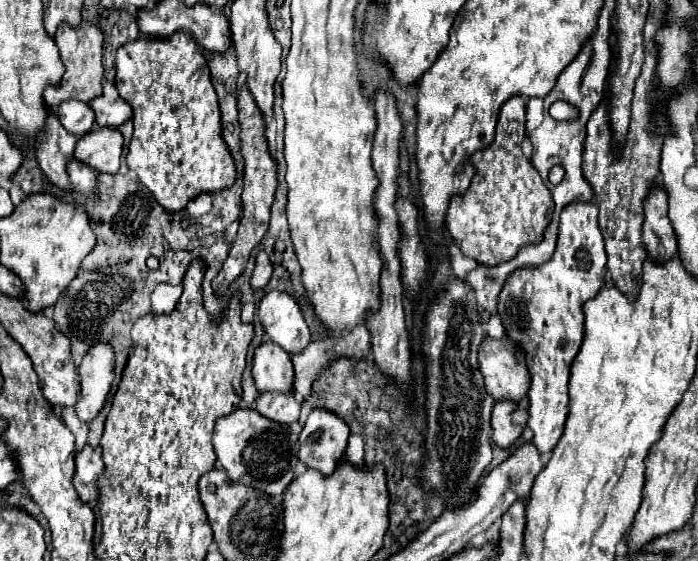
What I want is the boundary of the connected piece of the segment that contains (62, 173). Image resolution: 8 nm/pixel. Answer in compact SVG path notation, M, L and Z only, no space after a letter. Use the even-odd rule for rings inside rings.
M50 113L46 129L44 133L40 133L36 143L36 157L38 157L42 173L66 193L72 191L68 163L74 159L76 143L78 143L78 137L68 133L60 125L58 117Z

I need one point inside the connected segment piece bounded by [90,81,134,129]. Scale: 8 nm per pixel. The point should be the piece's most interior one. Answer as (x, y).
(111, 110)

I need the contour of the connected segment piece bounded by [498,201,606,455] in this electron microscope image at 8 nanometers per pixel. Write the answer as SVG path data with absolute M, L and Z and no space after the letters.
M574 201L560 215L558 245L552 259L536 267L516 269L498 295L498 315L506 335L526 353L526 367L532 377L528 427L534 431L532 441L542 455L550 455L564 433L570 365L584 339L582 305L600 291L604 275L606 249L598 229L598 205Z

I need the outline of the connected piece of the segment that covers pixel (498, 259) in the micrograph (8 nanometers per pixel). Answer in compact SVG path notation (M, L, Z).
M520 95L510 97L502 105L494 143L470 157L470 163L476 167L472 183L466 193L450 199L446 211L450 237L466 257L476 259L480 265L498 265L512 259L522 245L538 243L554 211L554 201L538 169L534 169L520 149L526 135L524 115L526 101Z

